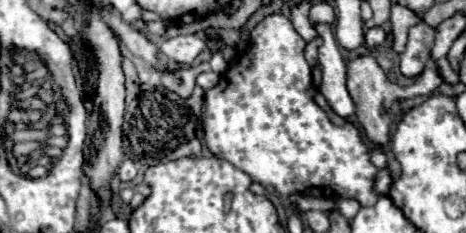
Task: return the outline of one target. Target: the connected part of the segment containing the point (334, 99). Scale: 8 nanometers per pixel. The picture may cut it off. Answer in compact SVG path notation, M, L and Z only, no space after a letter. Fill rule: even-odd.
M316 26L318 34L322 36L324 44L318 50L318 58L320 58L320 66L322 66L322 84L320 84L320 92L326 96L328 104L332 106L332 110L336 114L340 114L342 118L356 122L354 118L354 104L352 98L348 96L346 90L346 70L342 64L342 56L332 54L332 46L336 46L334 36L332 36L332 28L330 26Z

